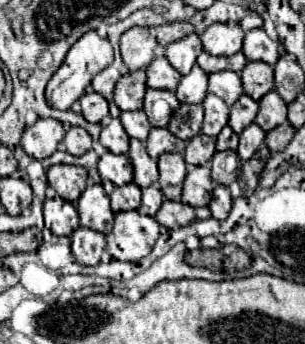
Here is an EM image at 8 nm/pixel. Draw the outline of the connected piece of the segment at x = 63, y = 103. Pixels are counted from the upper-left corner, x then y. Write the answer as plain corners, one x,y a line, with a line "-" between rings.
96,30
86,32
66,54
64,62
60,64
60,68
52,74
48,86
46,86
46,100
52,108
58,110
68,110
72,106
74,100
78,100
84,92
86,86
92,82
92,78
104,70
108,64
112,64
112,44
108,42
108,38
100,38

